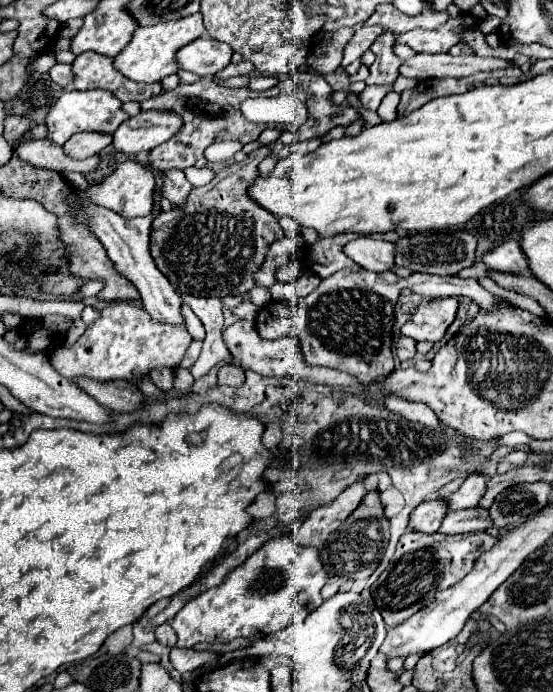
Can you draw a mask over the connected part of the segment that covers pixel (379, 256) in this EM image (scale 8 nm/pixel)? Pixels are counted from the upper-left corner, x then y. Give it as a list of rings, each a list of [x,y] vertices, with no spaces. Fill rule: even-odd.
[[[360,236],[344,246],[344,252],[366,270],[386,272],[392,270],[396,258],[396,246],[392,242],[374,240],[370,236]]]

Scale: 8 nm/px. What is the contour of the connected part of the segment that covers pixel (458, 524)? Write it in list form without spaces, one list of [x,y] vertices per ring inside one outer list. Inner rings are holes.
[[[466,508],[466,510],[454,510],[448,512],[440,532],[442,534],[466,534],[476,530],[488,530],[492,526],[492,518],[488,508]]]

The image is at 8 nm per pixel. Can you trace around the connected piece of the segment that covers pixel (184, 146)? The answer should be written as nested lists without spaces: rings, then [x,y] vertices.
[[[200,78],[196,84],[180,84],[170,92],[162,92],[154,98],[144,100],[140,106],[142,110],[158,108],[158,110],[174,110],[184,118],[182,130],[168,142],[160,144],[158,148],[150,150],[150,164],[158,170],[186,170],[190,166],[206,166],[206,158],[202,158],[202,152],[206,146],[222,140],[240,140],[242,144],[254,142],[264,126],[252,124],[244,120],[240,112],[240,104],[254,94],[250,88],[226,88],[218,86],[212,78]]]

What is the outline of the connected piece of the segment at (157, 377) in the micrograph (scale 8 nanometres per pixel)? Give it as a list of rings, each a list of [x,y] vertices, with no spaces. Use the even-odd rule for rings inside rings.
[[[164,368],[164,370],[152,370],[150,372],[150,380],[158,388],[162,388],[162,390],[170,390],[174,386],[174,370],[168,370],[168,368]]]

